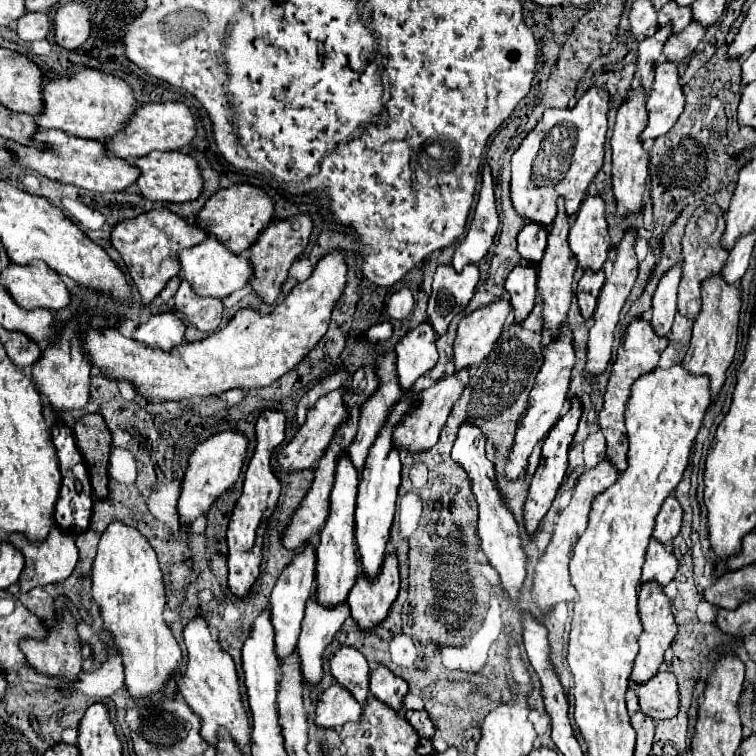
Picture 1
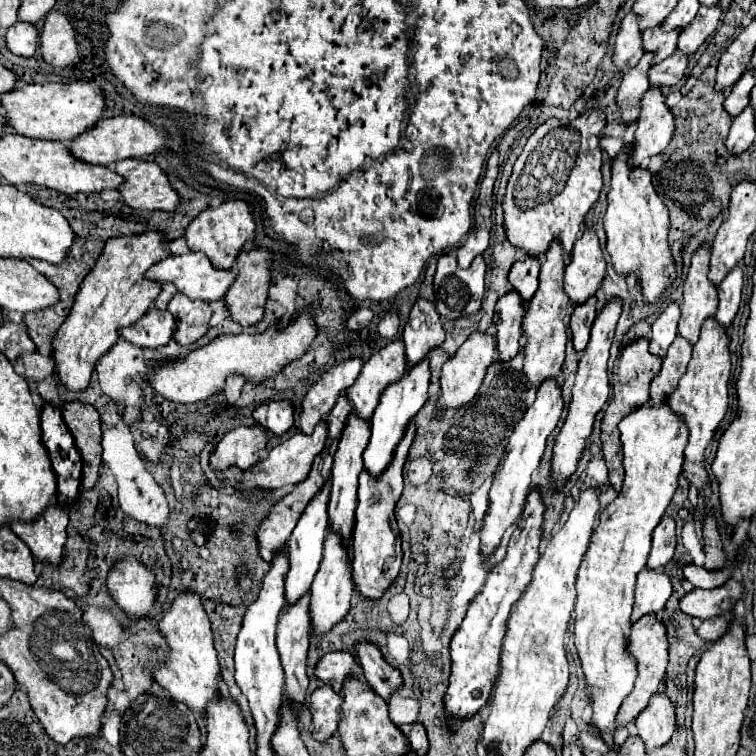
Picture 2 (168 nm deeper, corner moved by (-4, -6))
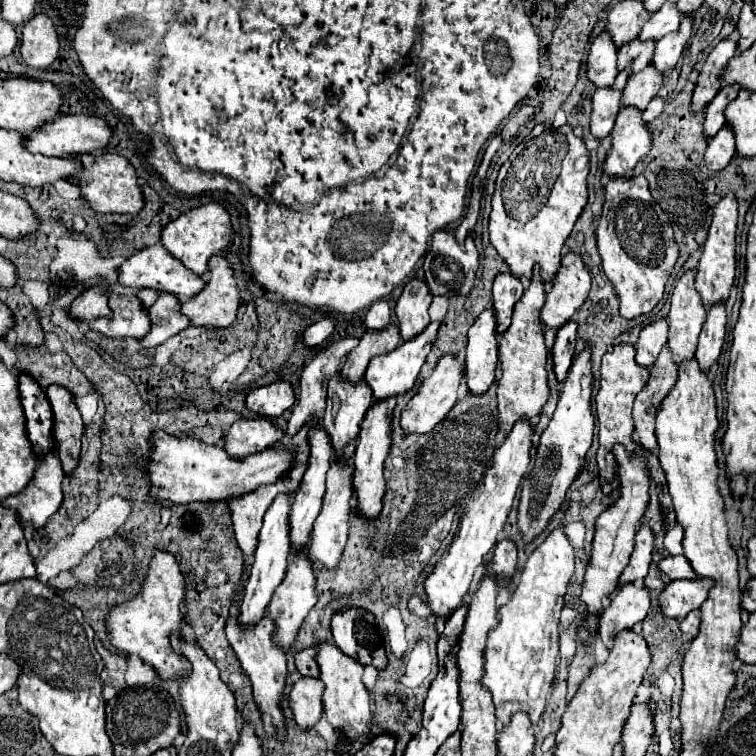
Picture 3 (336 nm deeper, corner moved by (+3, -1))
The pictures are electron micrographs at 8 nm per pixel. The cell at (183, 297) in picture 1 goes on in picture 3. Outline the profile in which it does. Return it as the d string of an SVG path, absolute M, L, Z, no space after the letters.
M159 294L157 302L147 308L147 314L151 318L151 330L145 338L139 338L141 348L155 348L189 326L189 320L181 314L179 300L173 294Z

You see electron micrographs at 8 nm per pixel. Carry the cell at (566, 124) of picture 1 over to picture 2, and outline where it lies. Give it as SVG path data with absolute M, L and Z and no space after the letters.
M602 111L580 115L570 123L550 117L530 137L514 163L512 177L504 195L504 227L508 241L528 255L540 255L556 237L562 239L566 253L578 237L580 223L596 203L602 189L602 149L598 133L606 127Z

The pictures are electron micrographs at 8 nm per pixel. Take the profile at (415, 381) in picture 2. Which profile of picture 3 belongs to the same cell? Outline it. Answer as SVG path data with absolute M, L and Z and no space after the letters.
M431 322L421 334L417 334L415 338L411 338L407 342L401 342L401 346L397 346L397 350L393 350L391 354L381 354L381 356L373 358L373 362L369 362L367 372L365 372L365 380L373 388L373 398L375 400L401 396L415 384L415 380L419 376L419 370L421 370L421 366L423 366L435 338L437 338L439 326L441 326L441 322Z

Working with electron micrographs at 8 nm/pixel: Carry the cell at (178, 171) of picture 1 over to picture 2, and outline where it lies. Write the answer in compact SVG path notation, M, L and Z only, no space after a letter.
M124 159L112 165L112 169L124 177L118 191L122 193L124 203L132 209L176 211L180 205L180 195L156 161Z

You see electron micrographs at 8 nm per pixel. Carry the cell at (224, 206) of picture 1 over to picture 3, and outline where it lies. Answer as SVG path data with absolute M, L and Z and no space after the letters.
M207 204L207 206L199 206L193 208L185 214L181 214L179 218L175 218L173 222L169 222L163 232L161 232L161 242L163 248L177 260L181 260L181 264L185 264L191 272L195 272L197 276L205 276L207 274L207 260L213 254L219 254L231 240L231 220L227 210L221 204Z

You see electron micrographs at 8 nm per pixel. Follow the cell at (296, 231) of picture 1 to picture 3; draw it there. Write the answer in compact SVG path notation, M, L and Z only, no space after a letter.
M217 254L209 258L209 280L205 288L195 294L193 298L181 302L181 312L189 318L191 326L201 326L201 328L227 328L235 322L239 310L239 294L237 294L237 282L233 276L233 270L225 256Z

